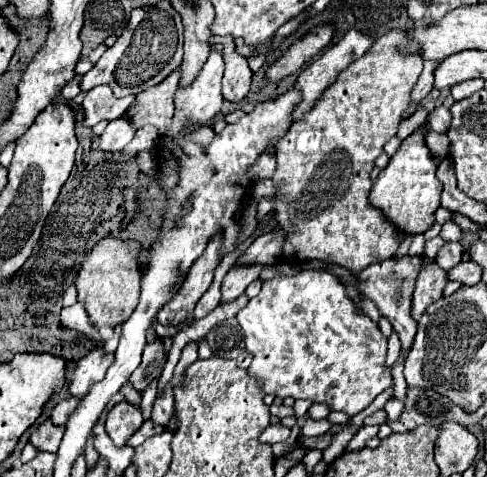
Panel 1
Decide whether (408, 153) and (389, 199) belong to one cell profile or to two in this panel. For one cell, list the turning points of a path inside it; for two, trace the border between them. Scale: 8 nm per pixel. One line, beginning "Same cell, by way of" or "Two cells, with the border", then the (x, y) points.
Same cell, by way of (392, 180)

